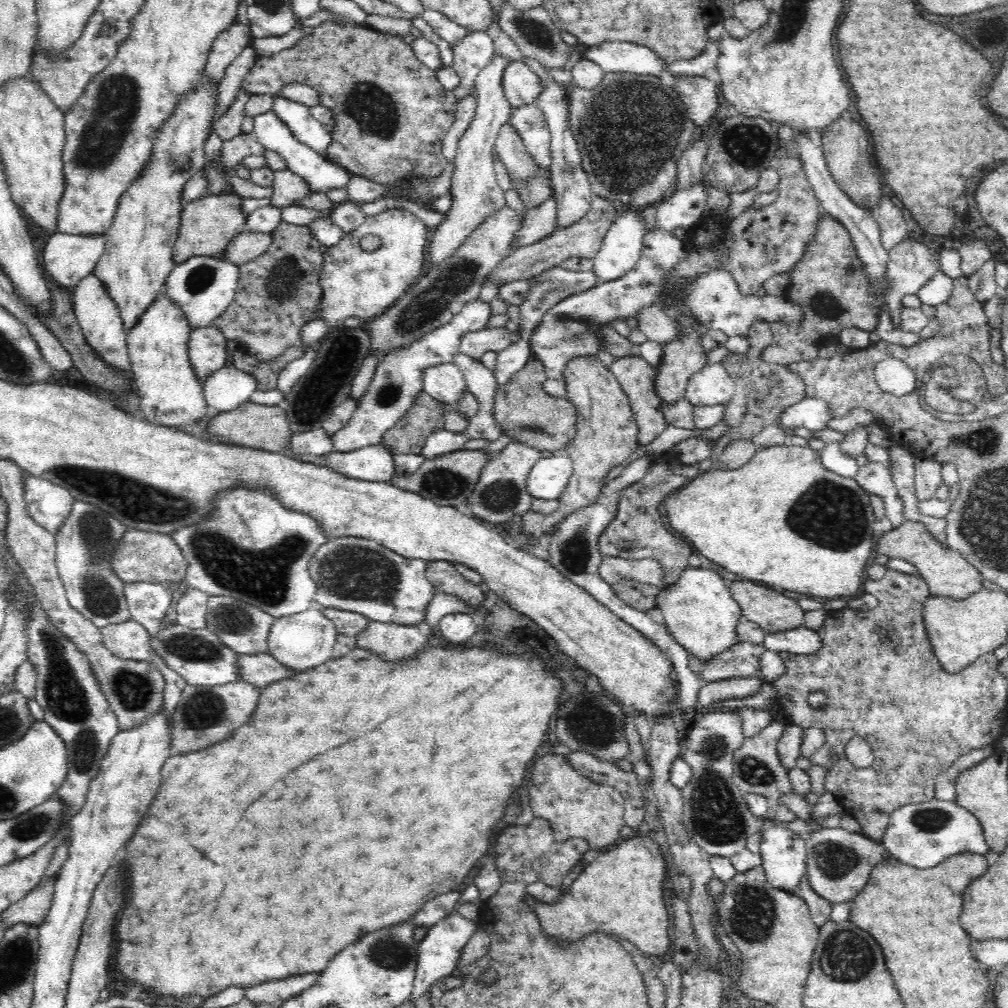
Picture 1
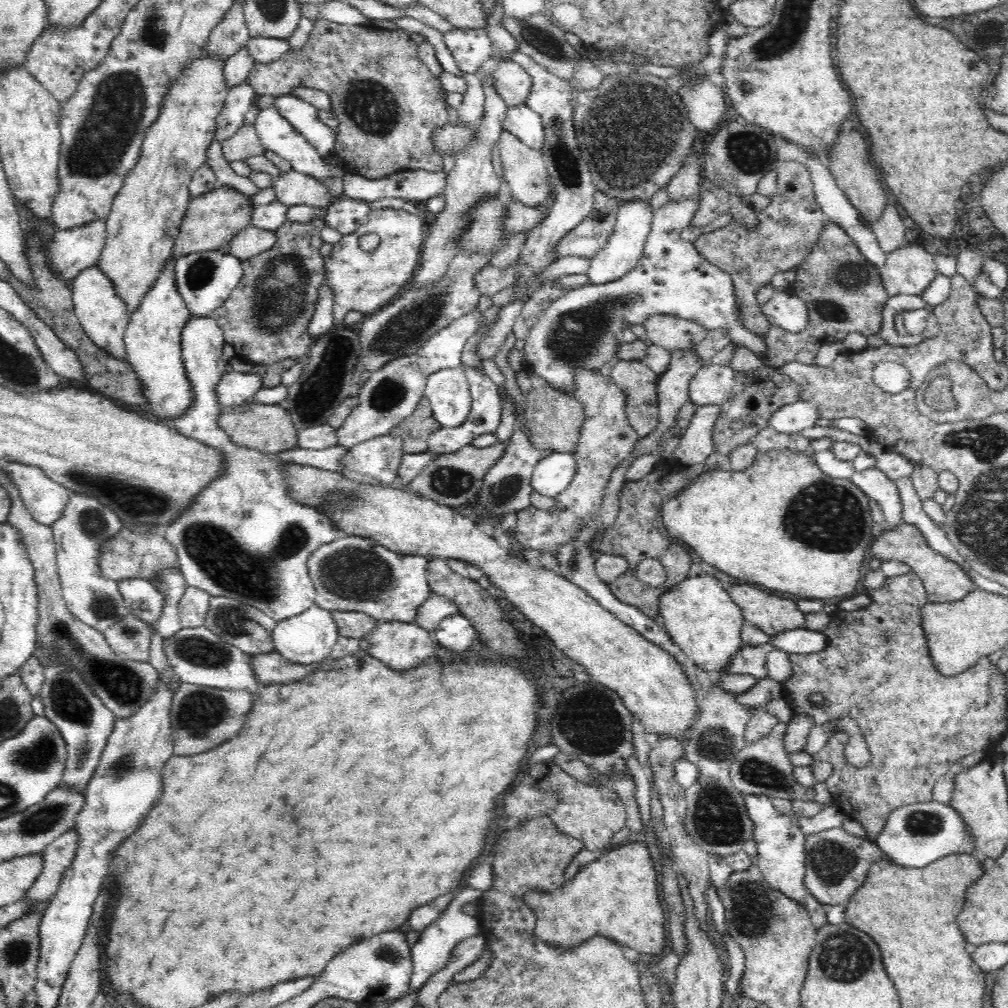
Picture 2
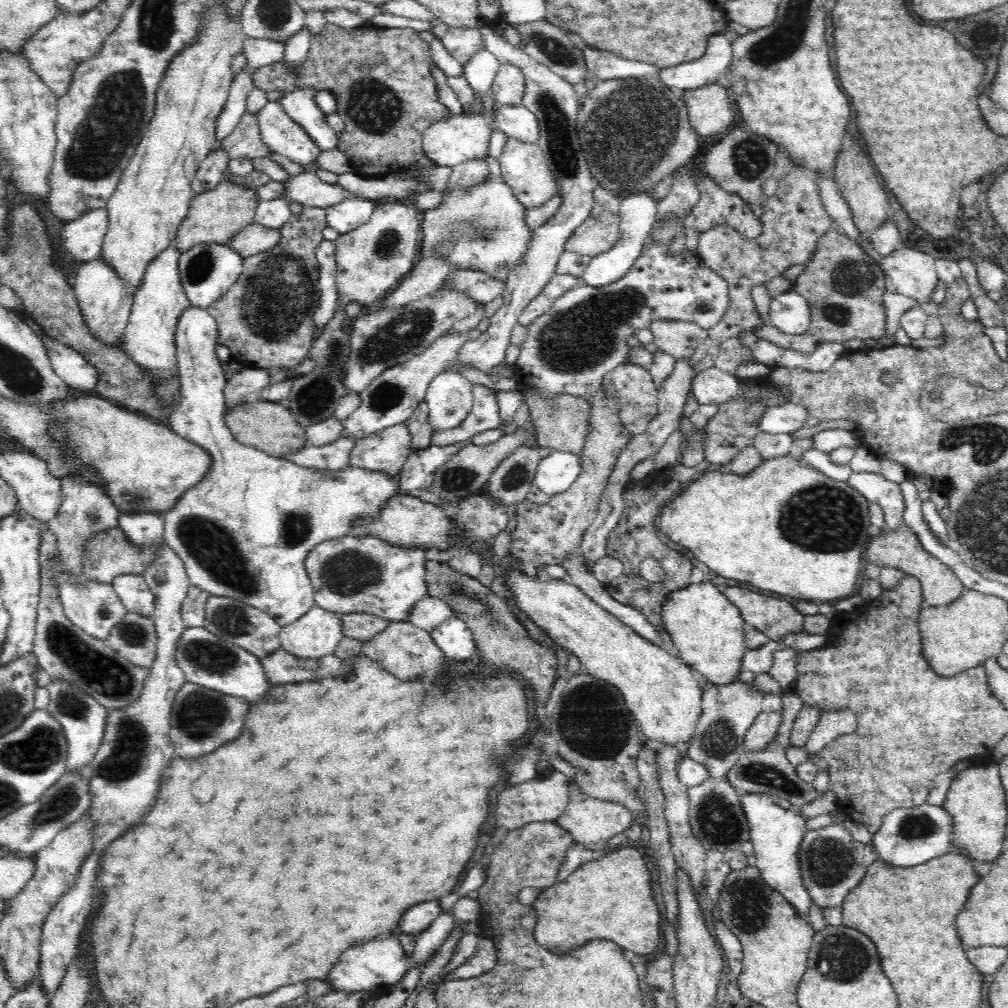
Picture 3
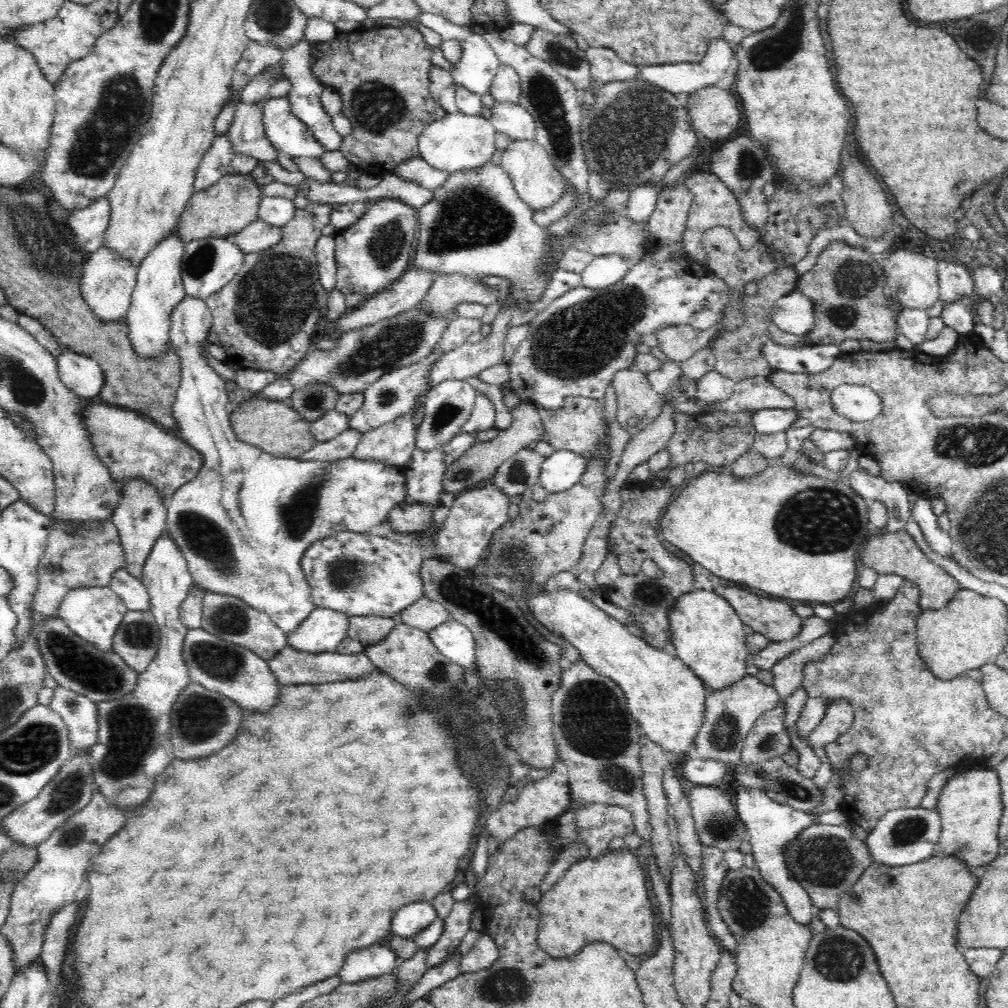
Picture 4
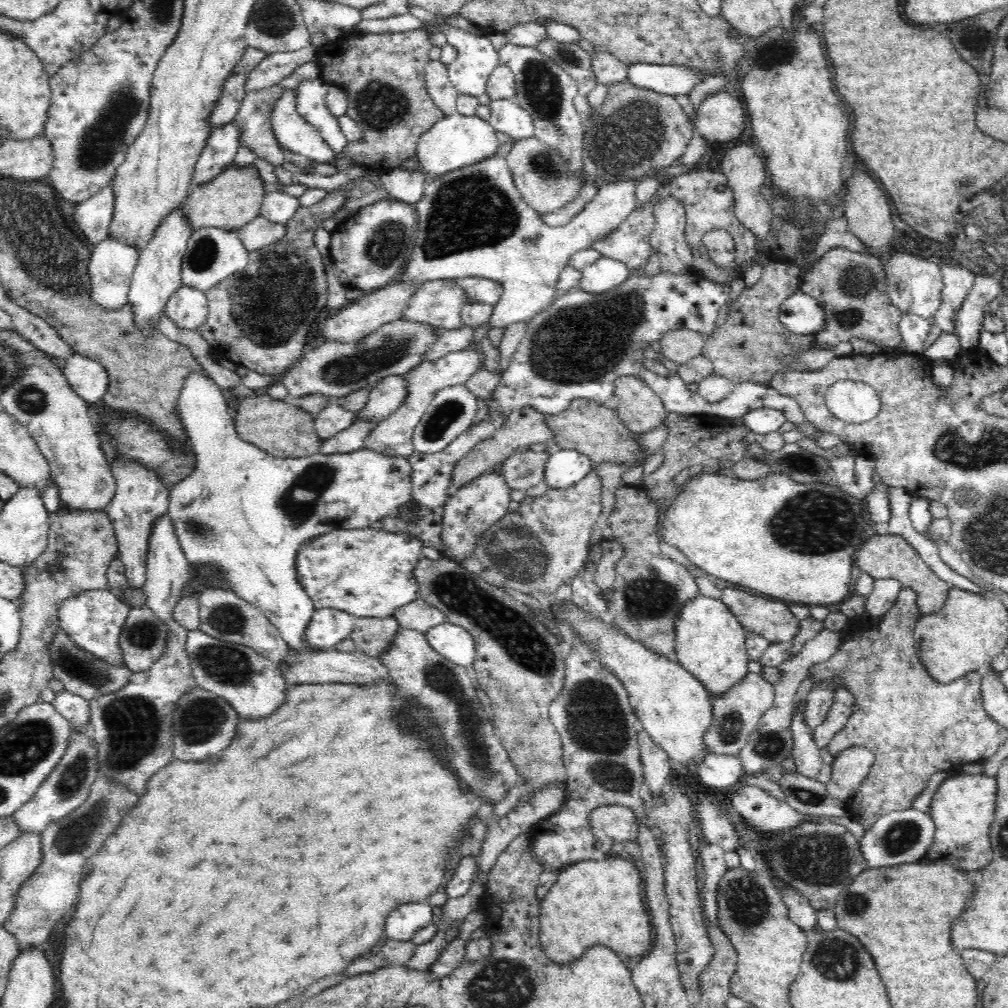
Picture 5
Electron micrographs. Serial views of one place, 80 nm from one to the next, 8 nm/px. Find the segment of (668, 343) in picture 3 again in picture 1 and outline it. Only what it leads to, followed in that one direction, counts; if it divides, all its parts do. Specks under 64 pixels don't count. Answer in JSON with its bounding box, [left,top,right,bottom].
[635,303,681,344]

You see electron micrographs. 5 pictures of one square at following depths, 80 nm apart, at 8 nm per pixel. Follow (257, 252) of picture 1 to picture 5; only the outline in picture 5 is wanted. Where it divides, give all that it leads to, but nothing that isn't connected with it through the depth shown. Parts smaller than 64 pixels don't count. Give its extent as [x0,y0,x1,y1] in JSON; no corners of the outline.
[238,217,285,252]

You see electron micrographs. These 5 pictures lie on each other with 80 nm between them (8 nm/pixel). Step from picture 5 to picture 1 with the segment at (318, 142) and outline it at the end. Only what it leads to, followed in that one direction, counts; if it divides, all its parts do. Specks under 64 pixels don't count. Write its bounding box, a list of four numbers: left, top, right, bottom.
[253,110,352,194]

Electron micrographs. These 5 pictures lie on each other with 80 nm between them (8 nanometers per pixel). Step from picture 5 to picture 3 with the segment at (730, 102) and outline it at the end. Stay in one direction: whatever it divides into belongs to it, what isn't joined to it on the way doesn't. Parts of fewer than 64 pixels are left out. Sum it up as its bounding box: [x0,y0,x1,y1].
[684,82,734,136]

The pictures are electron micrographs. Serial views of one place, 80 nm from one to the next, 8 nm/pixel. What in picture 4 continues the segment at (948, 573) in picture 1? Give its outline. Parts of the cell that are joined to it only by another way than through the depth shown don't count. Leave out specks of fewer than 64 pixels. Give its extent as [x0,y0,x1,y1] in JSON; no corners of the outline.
[860,530,961,610]

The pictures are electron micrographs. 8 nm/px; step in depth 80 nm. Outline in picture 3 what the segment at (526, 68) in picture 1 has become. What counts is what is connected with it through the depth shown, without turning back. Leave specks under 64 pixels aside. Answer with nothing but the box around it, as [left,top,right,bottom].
[490,63,526,105]

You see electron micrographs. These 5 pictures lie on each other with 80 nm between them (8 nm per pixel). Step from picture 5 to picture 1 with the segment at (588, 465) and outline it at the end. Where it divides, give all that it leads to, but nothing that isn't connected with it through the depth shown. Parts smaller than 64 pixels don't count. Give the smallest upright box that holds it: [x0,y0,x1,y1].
[526,452,573,500]

